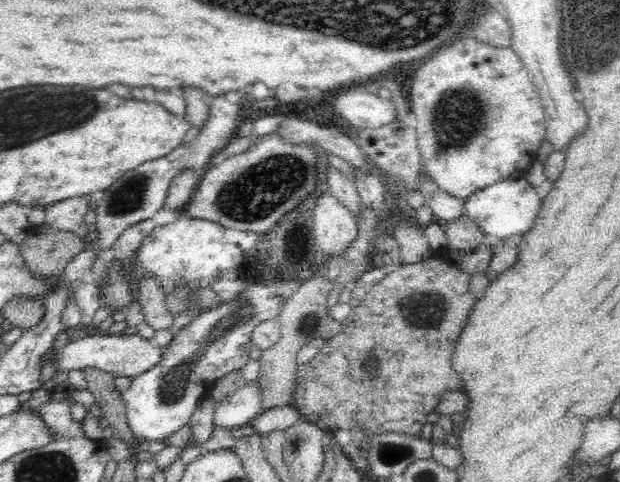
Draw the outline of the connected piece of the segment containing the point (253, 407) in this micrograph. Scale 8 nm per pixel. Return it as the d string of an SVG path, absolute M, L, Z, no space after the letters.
M258 379L218 401L214 421L220 427L245 427L264 412Z

